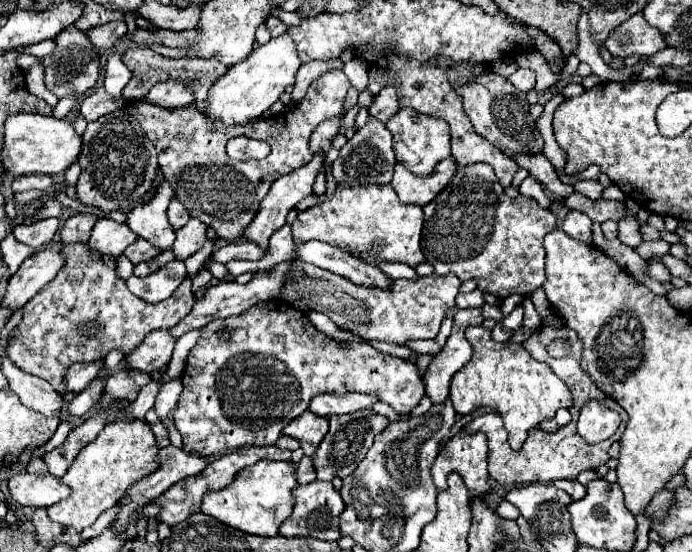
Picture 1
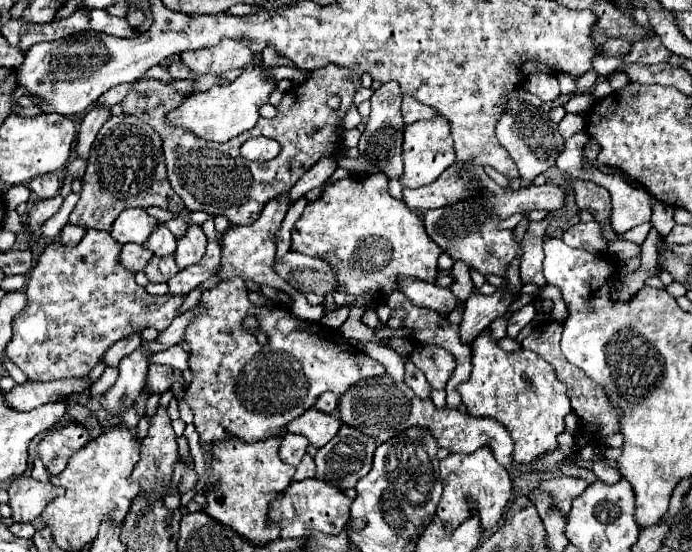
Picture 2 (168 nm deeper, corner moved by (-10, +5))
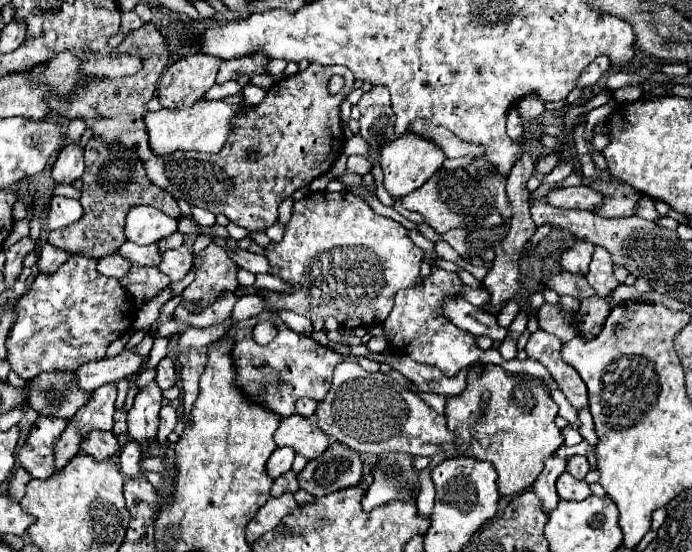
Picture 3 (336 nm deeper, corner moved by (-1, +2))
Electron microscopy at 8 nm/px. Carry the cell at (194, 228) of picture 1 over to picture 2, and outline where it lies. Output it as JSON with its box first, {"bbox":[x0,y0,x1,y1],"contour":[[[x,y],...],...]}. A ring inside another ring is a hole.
{"bbox":[174,224,206,268],"contour":[[[190,224],[186,234],[178,238],[178,248],[174,252],[178,268],[186,268],[190,264],[196,264],[206,250],[206,236],[198,224]]]}

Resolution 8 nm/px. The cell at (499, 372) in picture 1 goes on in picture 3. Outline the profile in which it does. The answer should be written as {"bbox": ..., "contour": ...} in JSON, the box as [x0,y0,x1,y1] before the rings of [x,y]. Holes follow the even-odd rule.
{"bbox":[445,365,563,497],"contour":[[[473,365],[467,377],[467,387],[461,395],[449,397],[445,419],[455,435],[455,447],[461,455],[477,461],[489,461],[497,469],[497,489],[501,497],[511,497],[531,487],[541,469],[545,457],[563,445],[561,429],[555,425],[557,405],[543,391],[543,385],[533,375],[513,375],[501,367]],[[485,389],[489,395],[487,411],[481,411],[481,395]]]}

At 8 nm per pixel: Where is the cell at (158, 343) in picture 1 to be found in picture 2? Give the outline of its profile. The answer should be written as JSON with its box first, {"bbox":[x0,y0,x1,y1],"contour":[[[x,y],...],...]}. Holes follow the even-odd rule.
{"bbox":[104,346,152,414],"contour":[[[144,346],[134,350],[134,354],[128,354],[122,360],[122,370],[118,374],[116,384],[106,390],[104,394],[104,408],[112,414],[118,414],[120,410],[120,398],[128,396],[128,402],[134,402],[134,398],[140,396],[140,390],[144,388],[146,382],[146,370],[150,366],[150,356],[152,352]]]}

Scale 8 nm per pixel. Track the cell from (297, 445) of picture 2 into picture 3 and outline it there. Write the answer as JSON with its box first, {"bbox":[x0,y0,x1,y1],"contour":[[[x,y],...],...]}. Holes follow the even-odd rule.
{"bbox":[267,447,295,479],"contour":[[[279,447],[279,449],[275,449],[273,455],[267,461],[267,475],[271,479],[275,479],[277,475],[283,475],[285,471],[289,471],[291,463],[293,463],[293,457],[295,457],[295,451],[291,447]]]}

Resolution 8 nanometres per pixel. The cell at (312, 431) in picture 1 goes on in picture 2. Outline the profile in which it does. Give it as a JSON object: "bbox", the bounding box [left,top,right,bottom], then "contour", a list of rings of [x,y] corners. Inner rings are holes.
{"bbox":[286,408,342,448],"contour":[[[310,408],[302,416],[294,418],[286,426],[286,432],[302,434],[310,440],[312,446],[320,448],[336,436],[340,426],[342,426],[342,420],[336,414],[326,414],[326,412],[320,412],[316,408]]]}

